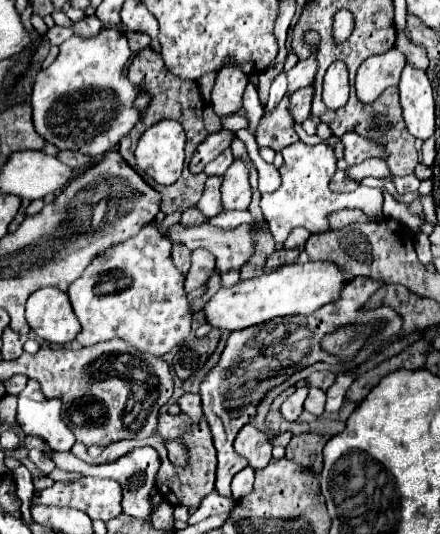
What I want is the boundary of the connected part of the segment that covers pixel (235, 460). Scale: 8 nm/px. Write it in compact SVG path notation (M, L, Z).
M356 276L344 286L342 296L338 302L330 306L322 306L322 310L316 310L310 316L290 316L290 318L274 318L272 322L264 322L258 326L248 326L246 330L234 330L228 338L228 344L222 352L222 358L216 368L208 372L200 386L200 396L202 396L202 408L206 422L212 430L212 440L214 448L218 452L218 472L216 472L216 490L226 496L230 494L230 482L236 472L248 466L246 458L238 456L232 448L232 442L238 434L238 430L250 422L250 418L256 412L256 404L260 398L274 386L278 386L284 378L280 376L290 376L294 370L326 360L328 364L336 364L336 358L326 354L320 348L320 340L324 334L336 330L338 326L344 324L370 324L384 320L386 328L379 336L373 336L370 343L376 340L388 340L390 336L396 334L402 328L402 318L388 306L378 306L374 310L364 310L364 302L380 288L384 286L380 280L374 278L364 278Z

